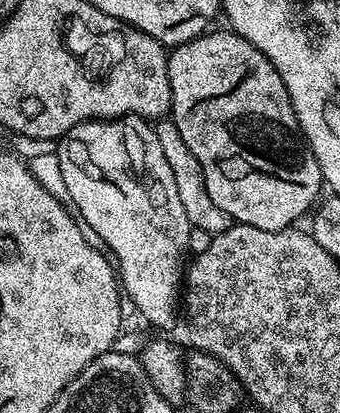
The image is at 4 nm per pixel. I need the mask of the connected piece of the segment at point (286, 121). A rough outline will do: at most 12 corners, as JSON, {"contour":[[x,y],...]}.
{"contour":[[232,30],[168,53],[171,119],[234,222],[292,228],[321,167]]}

